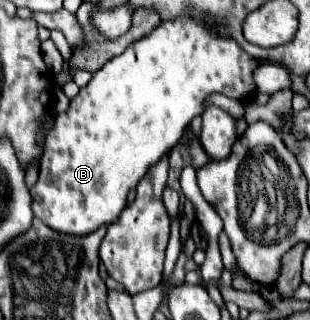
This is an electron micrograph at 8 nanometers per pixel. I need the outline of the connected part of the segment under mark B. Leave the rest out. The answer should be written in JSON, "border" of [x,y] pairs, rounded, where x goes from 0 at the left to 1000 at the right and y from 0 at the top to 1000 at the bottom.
{"border":[[[574,50],[568,63],[542,63],[542,69],[523,69],[497,100],[484,100],[484,113],[419,138],[419,150],[406,150],[387,175],[348,188],[316,225],[297,231],[297,250],[284,256],[284,269],[271,269],[252,300],[239,300],[226,313],[226,331],[213,350],[194,350],[181,363],[181,381],[168,394],[168,406],[148,419],[148,444],[142,444],[142,481],[135,481],[135,500],[129,500],[129,550],[123,550],[123,569],[103,581],[103,663],[123,688],[135,688],[148,706],[174,713],[181,725],[200,725],[200,731],[239,731],[239,738],[277,738],[303,719],[316,719],[323,706],[348,706],[348,700],[368,700],[368,688],[381,688],[387,663],[406,650],[406,613],[413,613],[413,594],[426,581],[445,575],[445,563],[471,544],[471,531],[503,513],[535,475],[555,469],[555,456],[581,438],[594,400],[619,381],[619,369],[632,356],[652,350],[652,319],[671,294],[684,288],[716,288],[742,306],[761,306],[761,313],[781,313],[781,306],[800,306],[813,300],[819,288],[819,256],[813,256],[813,225],[819,213],[832,206],[832,194],[800,175],[748,119],[710,119],[710,113],[690,113],[690,100],[671,100],[665,88],[677,88],[677,75],[652,75],[652,56],[619,56],[619,50]]]}

